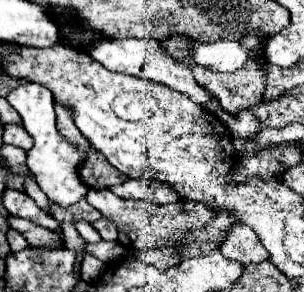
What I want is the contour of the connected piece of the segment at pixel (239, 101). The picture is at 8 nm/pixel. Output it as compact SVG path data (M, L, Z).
M251 30L241 42L243 48L247 48L249 52L249 58L245 62L243 68L239 68L237 72L231 72L231 74L221 74L221 72L211 72L209 68L205 66L199 66L199 64L193 64L191 66L191 72L193 72L193 78L199 86L203 86L207 92L211 92L219 102L221 106L227 110L227 112L237 112L239 108L251 108L255 106L261 98L263 98L263 92L265 92L265 80L267 80L267 72L263 68L263 64L259 60L263 60L263 44L265 44L267 36L261 32L261 30Z

